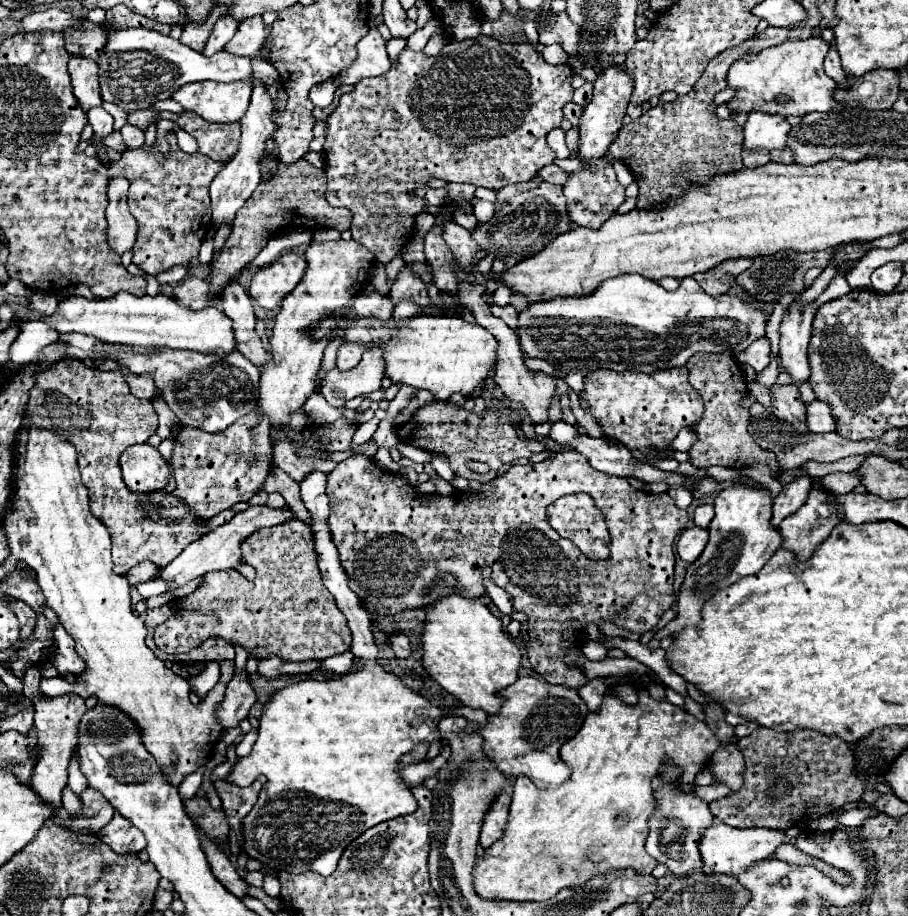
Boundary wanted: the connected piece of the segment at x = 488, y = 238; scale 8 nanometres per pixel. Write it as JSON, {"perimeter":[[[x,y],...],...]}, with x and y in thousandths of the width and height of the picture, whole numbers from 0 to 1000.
{"perimeter":[[[583,197],[572,201],[561,201],[547,207],[545,234],[539,242],[525,245],[525,251],[519,253],[519,260],[543,282],[552,282],[556,293],[572,288],[574,284],[596,275],[613,258],[629,253],[631,242],[624,234],[624,216],[620,203],[602,201],[600,197]]]}

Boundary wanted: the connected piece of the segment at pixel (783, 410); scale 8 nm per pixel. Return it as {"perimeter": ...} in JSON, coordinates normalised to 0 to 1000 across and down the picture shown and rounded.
{"perimeter":[[[873,419],[867,421],[851,421],[851,450],[858,459],[871,463],[878,472],[891,474],[889,459],[887,459],[887,441],[880,432],[880,426]]]}

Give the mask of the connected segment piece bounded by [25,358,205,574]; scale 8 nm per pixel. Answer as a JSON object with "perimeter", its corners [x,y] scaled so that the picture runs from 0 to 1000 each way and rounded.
{"perimeter":[[[72,391],[54,402],[41,404],[36,410],[39,421],[32,426],[28,456],[39,456],[39,465],[50,463],[52,469],[83,487],[89,524],[98,535],[98,544],[105,541],[100,559],[122,581],[127,627],[140,627],[157,611],[166,611],[175,620],[182,620],[210,590],[224,585],[226,568],[217,566],[195,541],[184,539],[182,535],[149,539],[138,531],[131,498],[142,487],[162,483],[162,478],[173,472],[173,452],[164,437],[144,432],[133,406],[96,402],[89,393],[83,395],[80,391]]]}

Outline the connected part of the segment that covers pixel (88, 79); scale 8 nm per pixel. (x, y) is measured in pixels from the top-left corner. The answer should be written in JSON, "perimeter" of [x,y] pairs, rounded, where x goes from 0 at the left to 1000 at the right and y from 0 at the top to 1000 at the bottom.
{"perimeter":[[[78,61],[76,81],[78,81],[80,103],[94,120],[100,120],[102,116],[111,116],[107,79],[109,79],[109,70],[105,66],[98,66],[94,61]]]}

